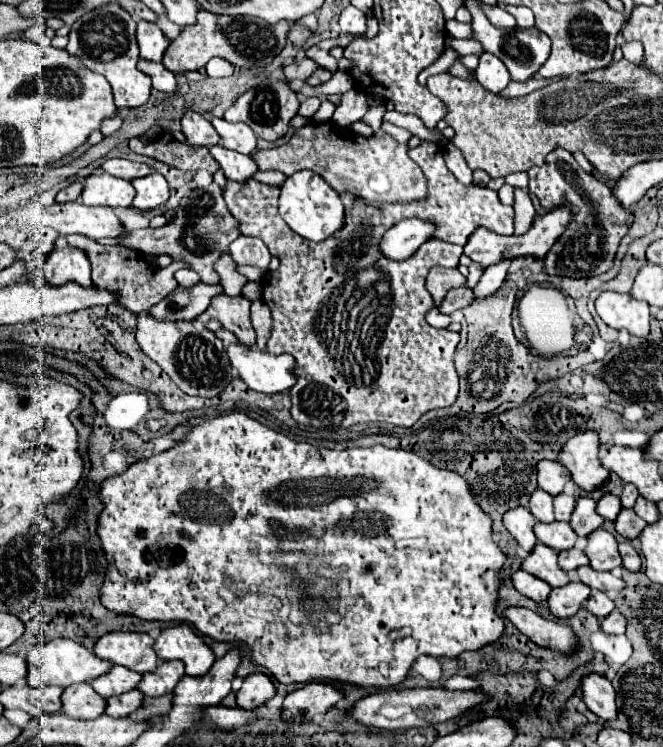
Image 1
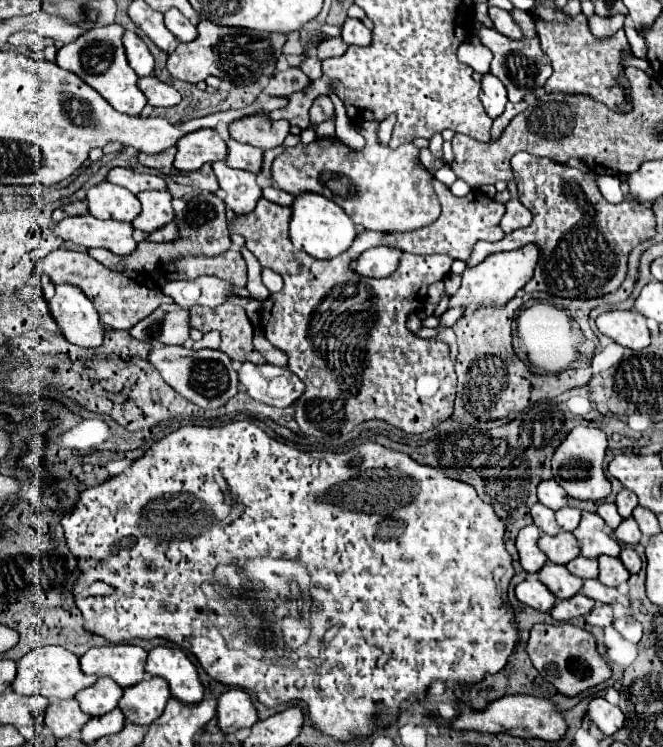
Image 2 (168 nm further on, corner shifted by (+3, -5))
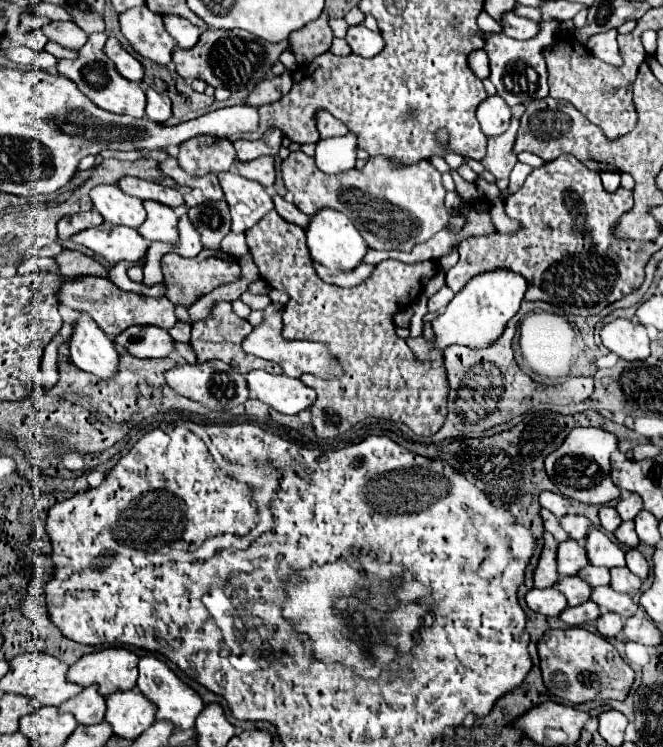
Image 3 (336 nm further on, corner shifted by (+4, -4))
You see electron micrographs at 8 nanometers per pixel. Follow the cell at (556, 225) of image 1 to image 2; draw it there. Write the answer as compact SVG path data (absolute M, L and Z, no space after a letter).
M528 243L528 245L524 245L520 249L514 249L514 251L492 253L482 263L474 265L474 267L466 267L464 273L462 273L462 285L450 299L450 307L460 305L460 307L466 307L470 311L470 309L484 307L484 305L502 305L502 303L506 303L506 299L514 297L514 293L528 283L528 279L532 277L534 267L536 267L538 257L540 257L538 245Z

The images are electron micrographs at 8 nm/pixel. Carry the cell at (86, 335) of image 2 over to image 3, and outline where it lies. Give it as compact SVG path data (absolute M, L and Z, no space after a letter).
M79 314L73 326L69 356L77 368L101 380L111 380L119 368L119 352L113 340L91 318L85 318L85 314Z

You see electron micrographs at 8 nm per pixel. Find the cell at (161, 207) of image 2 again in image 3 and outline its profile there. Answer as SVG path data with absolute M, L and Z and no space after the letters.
M153 200L145 202L145 210L147 210L147 220L139 228L141 236L151 242L177 244L179 218L175 216L175 212L169 210L169 206L161 206L159 202L153 202Z

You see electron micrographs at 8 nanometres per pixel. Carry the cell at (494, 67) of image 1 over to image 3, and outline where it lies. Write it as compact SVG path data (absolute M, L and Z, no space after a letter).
M491 96L477 108L477 120L481 124L481 132L491 138L499 136L509 128L511 122L511 108L505 104L501 96Z

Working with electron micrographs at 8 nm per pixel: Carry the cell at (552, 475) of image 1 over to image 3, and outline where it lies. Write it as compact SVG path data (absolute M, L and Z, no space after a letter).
M543 492L543 494L539 496L539 502L541 502L541 506L543 506L543 508L551 510L557 518L561 518L561 516L569 514L569 506L571 506L571 502L569 502L569 498L565 498L565 496L561 496L561 494Z

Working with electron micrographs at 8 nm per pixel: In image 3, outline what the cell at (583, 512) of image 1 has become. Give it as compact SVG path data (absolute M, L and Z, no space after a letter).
M591 528L585 548L587 558L593 566L605 566L605 568L625 566L625 552L597 528Z

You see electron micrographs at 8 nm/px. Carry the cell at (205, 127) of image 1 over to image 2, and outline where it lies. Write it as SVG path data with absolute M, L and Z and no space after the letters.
M198 129L184 135L176 149L174 167L180 171L196 171L204 163L226 159L226 143L214 129Z

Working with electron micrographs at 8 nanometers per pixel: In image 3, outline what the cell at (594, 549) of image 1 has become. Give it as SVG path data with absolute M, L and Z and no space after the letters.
M627 566L623 568L613 568L611 570L611 588L623 594L637 594L641 588L641 578L637 578Z

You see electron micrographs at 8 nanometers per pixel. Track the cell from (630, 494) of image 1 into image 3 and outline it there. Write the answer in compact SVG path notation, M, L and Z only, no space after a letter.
M629 492L619 500L619 504L615 508L623 520L633 520L643 510L643 500L639 494Z

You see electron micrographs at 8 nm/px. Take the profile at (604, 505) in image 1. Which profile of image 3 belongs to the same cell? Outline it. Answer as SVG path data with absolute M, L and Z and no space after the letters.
M603 506L603 508L599 510L599 520L601 520L601 526L603 526L607 532L615 532L615 530L619 528L619 524L621 524L621 518L619 518L617 510L611 508L611 506Z

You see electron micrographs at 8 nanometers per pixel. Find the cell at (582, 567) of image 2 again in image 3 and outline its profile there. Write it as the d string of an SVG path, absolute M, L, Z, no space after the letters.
M585 566L585 570L581 570L579 574L587 584L591 584L593 588L597 586L607 586L611 582L611 574L605 568L595 568L595 566Z

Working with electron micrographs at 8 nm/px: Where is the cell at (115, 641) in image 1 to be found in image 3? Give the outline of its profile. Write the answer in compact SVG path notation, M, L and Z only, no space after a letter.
M105 648L77 660L69 668L67 680L79 686L97 684L99 694L107 698L117 690L135 688L137 662L139 658L125 648Z

